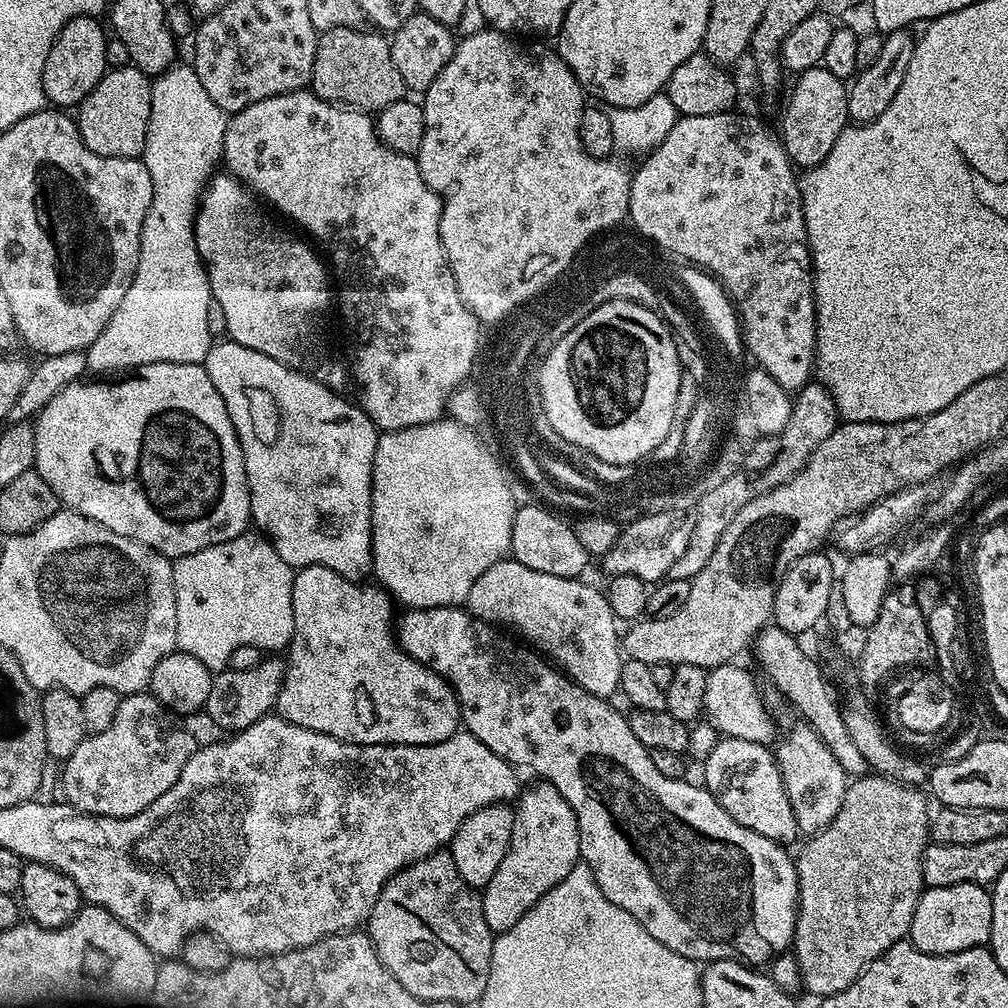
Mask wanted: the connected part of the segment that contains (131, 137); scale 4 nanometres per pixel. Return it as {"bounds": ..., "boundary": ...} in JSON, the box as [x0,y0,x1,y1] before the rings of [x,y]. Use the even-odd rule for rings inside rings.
{"bounds":[79,66,155,156],"boundary":[[[129,66],[109,71],[79,105],[80,125],[86,138],[98,150],[111,156],[136,156],[144,145],[155,97],[153,81],[147,80],[137,68]]]}

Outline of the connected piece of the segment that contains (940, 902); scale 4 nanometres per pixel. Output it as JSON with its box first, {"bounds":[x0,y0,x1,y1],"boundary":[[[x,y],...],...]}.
{"bounds":[908,884,992,956],"boundary":[[[982,884],[925,887],[918,898],[908,936],[914,947],[931,956],[985,947],[992,938],[991,891]]]}

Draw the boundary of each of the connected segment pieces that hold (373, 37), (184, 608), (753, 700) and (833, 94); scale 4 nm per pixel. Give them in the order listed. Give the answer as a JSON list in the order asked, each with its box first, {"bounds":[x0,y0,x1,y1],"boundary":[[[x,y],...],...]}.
[{"bounds":[310,28,406,114],"boundary":[[[335,28],[325,32],[317,31],[314,50],[312,51],[312,75],[310,80],[311,83],[322,90],[323,97],[328,100],[369,114],[378,114],[386,106],[403,100],[406,96],[402,74],[398,74],[398,69],[394,67],[391,43],[376,30]]]},{"bounds":[172,526,298,666],"boundary":[[[249,526],[238,530],[238,534],[230,534],[230,538],[222,538],[218,542],[210,542],[206,546],[191,548],[185,552],[177,552],[172,556],[174,570],[174,590],[176,591],[176,642],[179,651],[188,652],[194,658],[209,666],[219,666],[227,661],[230,650],[239,646],[241,642],[258,642],[265,646],[271,644],[283,645],[292,635],[293,627],[298,619],[296,614],[296,577],[294,575],[294,561],[266,534],[262,529]]]},{"bounds":[703,662,774,745],"boundary":[[[736,662],[723,664],[709,671],[706,678],[706,698],[704,699],[703,715],[706,717],[707,723],[714,725],[721,737],[730,740],[742,738],[746,742],[771,745],[773,743],[772,734],[774,728],[768,718],[768,710],[764,706],[764,700],[760,697],[760,692],[756,689],[756,684],[752,681],[751,674],[746,669],[739,668],[738,665],[739,663]]]},{"bounds":[778,66,849,170],"boundary":[[[822,66],[799,73],[795,80],[796,85],[788,96],[784,117],[780,120],[778,135],[793,165],[807,170],[823,162],[826,154],[834,150],[834,142],[838,142],[845,128],[849,127],[848,88],[845,81],[839,80]]]}]

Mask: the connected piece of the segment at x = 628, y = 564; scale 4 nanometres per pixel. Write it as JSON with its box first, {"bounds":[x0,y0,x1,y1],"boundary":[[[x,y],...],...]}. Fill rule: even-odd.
{"bounds":[602,513,694,582],"boundary":[[[650,513],[625,523],[614,546],[602,558],[607,575],[634,574],[634,578],[649,582],[665,579],[670,566],[674,566],[675,560],[686,551],[686,545],[690,543],[690,530],[694,530],[694,525],[688,524],[684,516],[656,516]]]}

